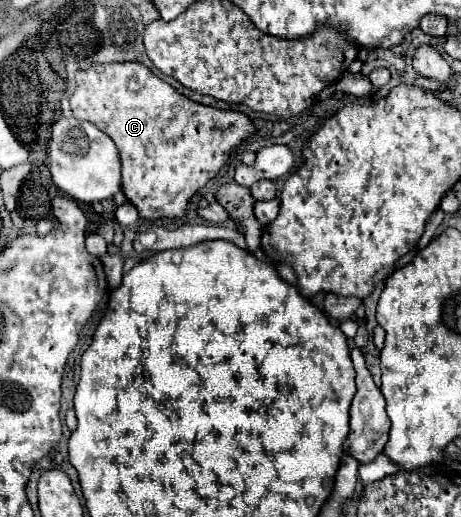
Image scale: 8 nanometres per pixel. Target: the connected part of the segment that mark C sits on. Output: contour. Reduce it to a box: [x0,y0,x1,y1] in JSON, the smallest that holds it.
[71,62,255,220]

